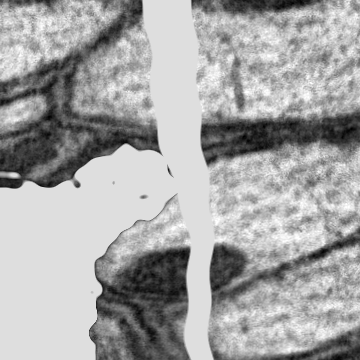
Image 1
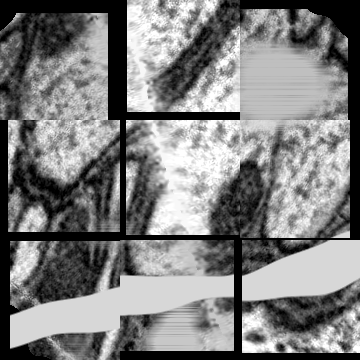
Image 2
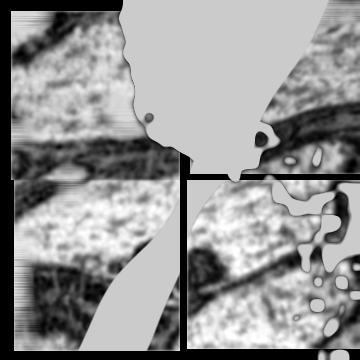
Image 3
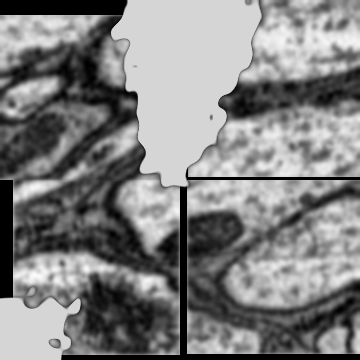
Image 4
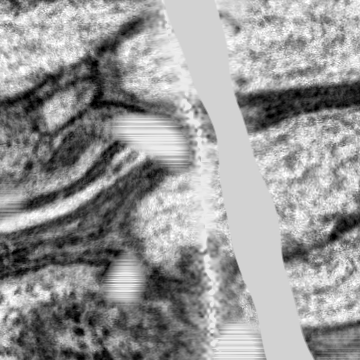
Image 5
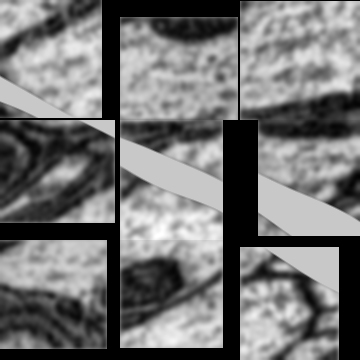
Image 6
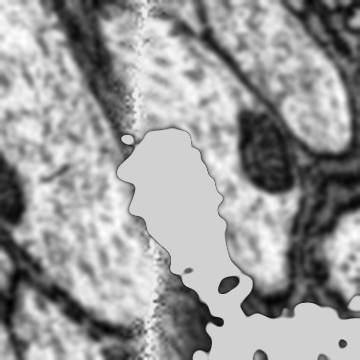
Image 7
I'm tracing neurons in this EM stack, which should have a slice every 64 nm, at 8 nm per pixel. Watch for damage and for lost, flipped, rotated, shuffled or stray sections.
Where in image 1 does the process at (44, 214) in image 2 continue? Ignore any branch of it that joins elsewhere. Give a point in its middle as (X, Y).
(17, 115)

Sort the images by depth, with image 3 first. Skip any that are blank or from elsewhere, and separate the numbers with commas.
3, 6, 7, 2, 1, 4, 5

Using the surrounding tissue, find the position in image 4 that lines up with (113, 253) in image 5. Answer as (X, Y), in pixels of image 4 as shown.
(123, 222)

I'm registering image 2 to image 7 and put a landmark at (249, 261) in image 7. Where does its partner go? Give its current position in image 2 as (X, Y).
(140, 263)

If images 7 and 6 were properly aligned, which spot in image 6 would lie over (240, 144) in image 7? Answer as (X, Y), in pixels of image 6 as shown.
(170, 254)

